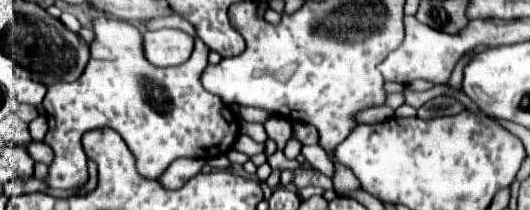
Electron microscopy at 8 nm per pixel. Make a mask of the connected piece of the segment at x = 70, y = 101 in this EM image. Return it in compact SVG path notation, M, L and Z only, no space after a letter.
M99 16L93 20L93 30L95 40L91 42L91 60L81 78L71 84L61 82L57 86L49 86L43 100L43 108L49 120L49 132L43 142L49 144L55 152L55 158L43 180L49 188L71 190L81 188L89 180L87 158L81 148L81 136L95 128L117 130L127 142L129 150L135 154L141 174L153 180L177 158L211 158L227 154L227 150L231 150L239 134L239 120L233 110L221 102L219 96L207 92L201 84L201 72L209 64L209 48L199 38L195 38L195 50L187 62L173 68L157 68L149 64L145 56L141 56L141 32L135 26L123 20Z

